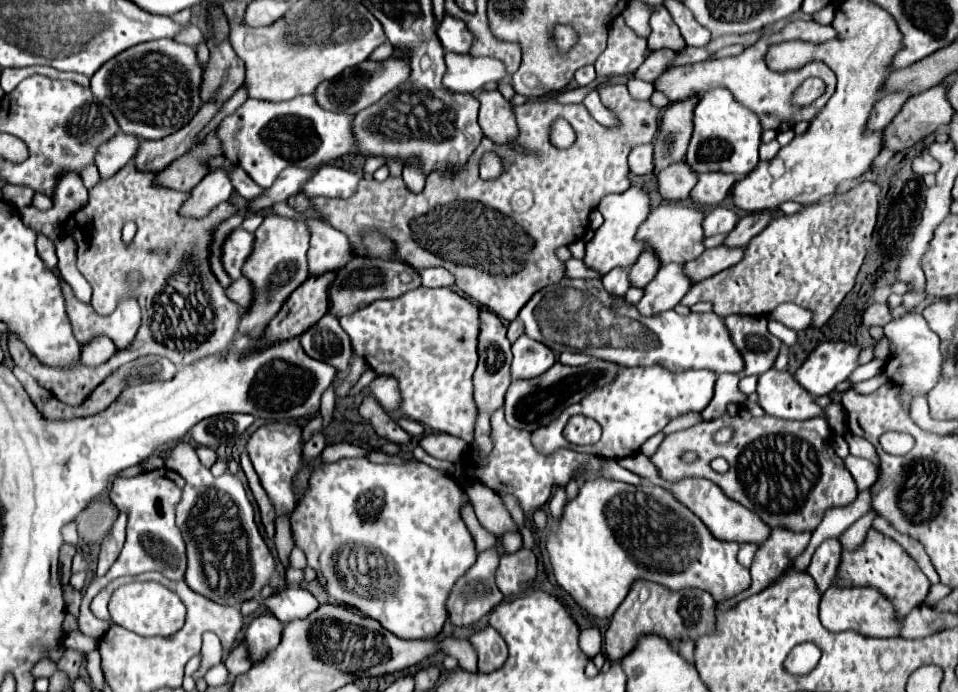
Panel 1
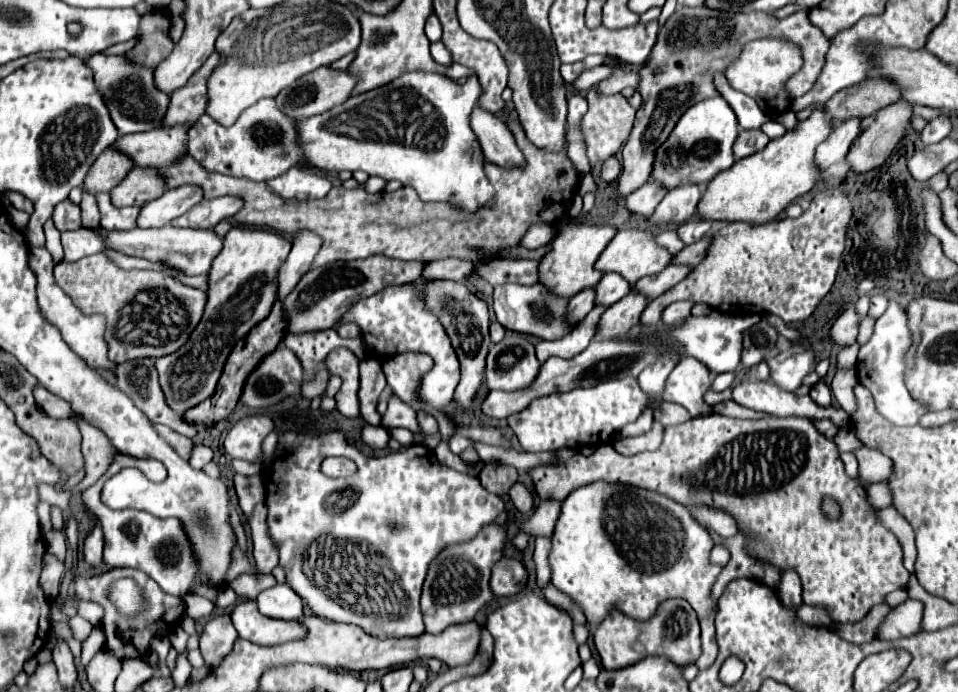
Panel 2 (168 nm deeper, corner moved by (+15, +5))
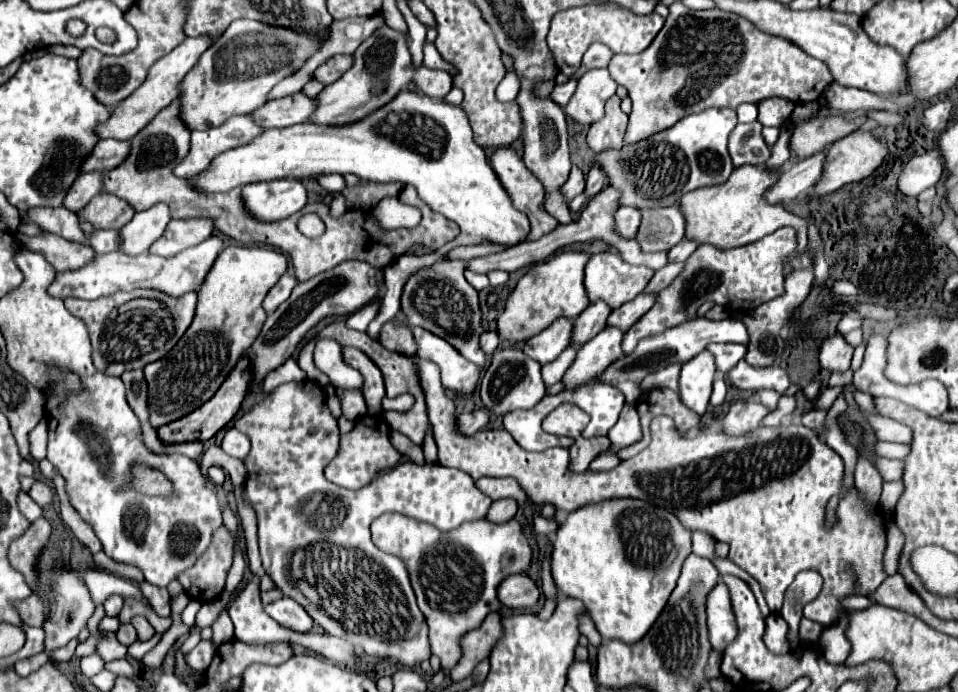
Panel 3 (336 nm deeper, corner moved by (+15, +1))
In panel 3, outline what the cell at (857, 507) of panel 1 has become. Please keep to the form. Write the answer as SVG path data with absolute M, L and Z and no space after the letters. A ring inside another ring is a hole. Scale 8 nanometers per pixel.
M876 459L876 467L884 481L898 481L904 473L904 461L892 461L892 459Z

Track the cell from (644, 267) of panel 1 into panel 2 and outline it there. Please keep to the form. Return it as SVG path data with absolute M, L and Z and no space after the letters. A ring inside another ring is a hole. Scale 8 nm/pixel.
M606 273L600 283L596 285L596 305L602 303L602 305L612 305L616 303L618 299L622 299L628 291L630 291L630 283L618 275L618 273Z

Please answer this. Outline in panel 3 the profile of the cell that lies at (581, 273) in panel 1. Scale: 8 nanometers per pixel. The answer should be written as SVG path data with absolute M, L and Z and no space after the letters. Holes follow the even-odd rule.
M466 271L464 273L466 275L466 281L476 289L476 291L480 291L480 289L486 289L490 283L488 283L488 277L486 275L480 275L480 273L474 273L474 271Z

